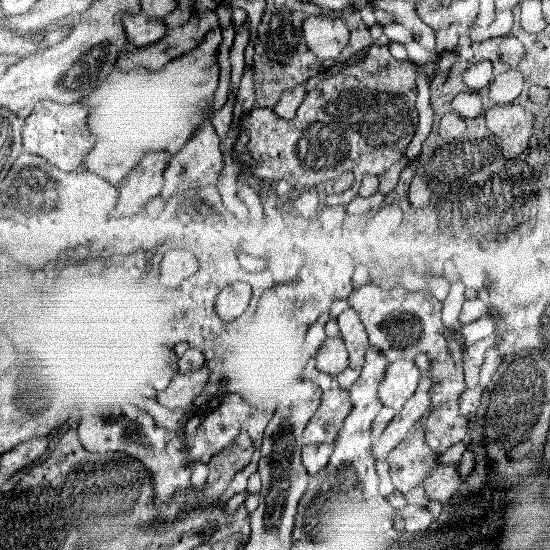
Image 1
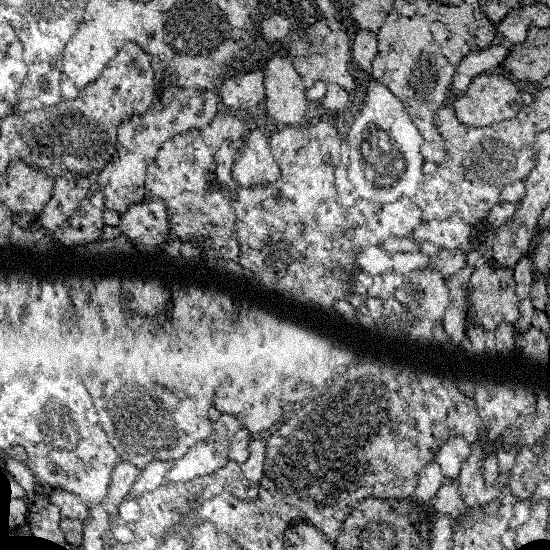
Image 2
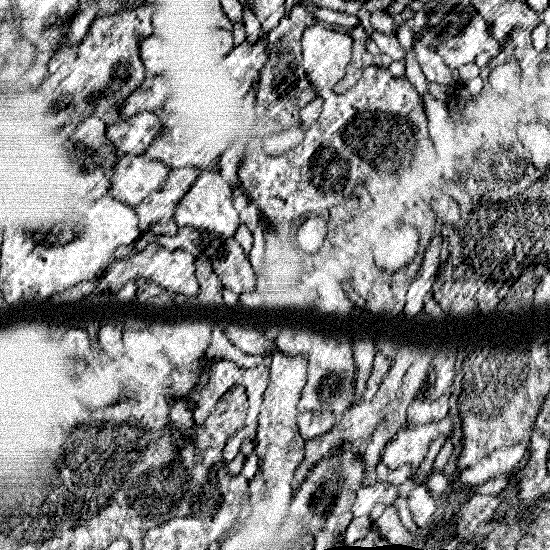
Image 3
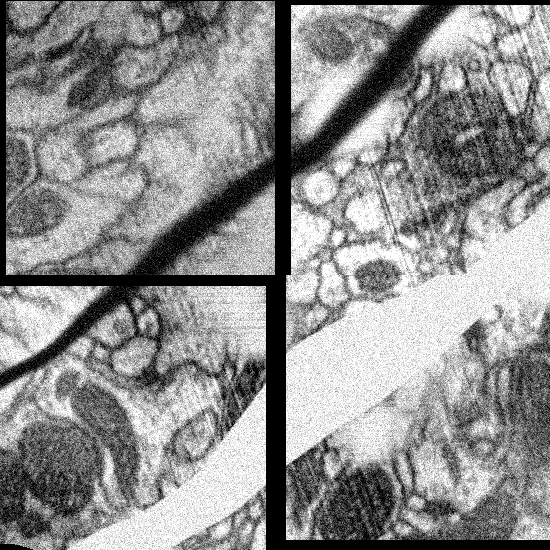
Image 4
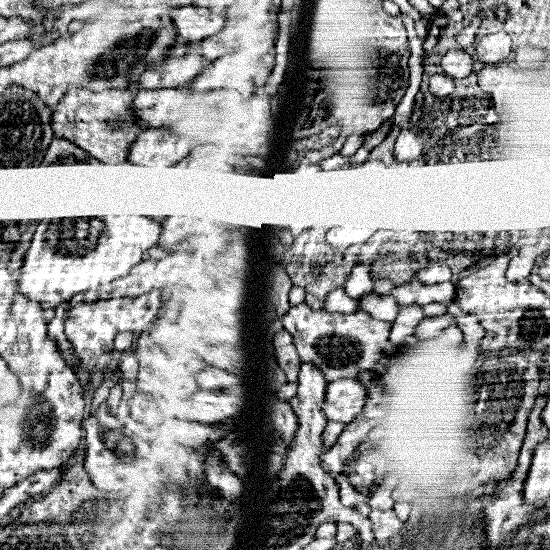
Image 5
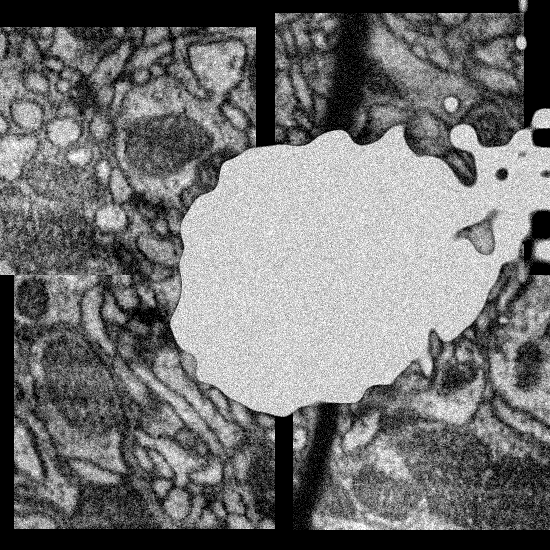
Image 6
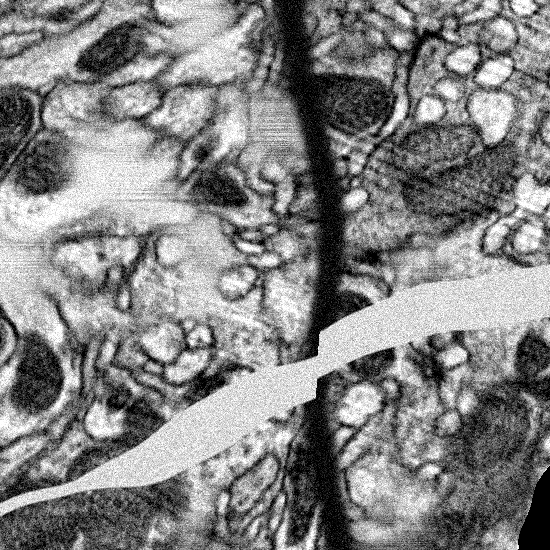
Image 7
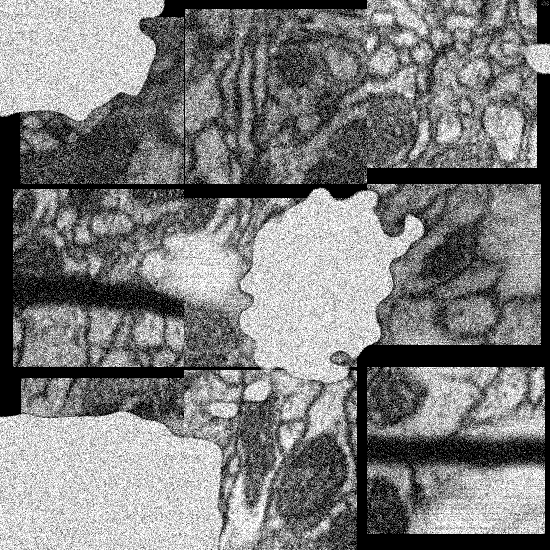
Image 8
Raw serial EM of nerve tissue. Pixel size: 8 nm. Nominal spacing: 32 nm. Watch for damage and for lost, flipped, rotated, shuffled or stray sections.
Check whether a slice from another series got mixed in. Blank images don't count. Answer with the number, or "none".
2

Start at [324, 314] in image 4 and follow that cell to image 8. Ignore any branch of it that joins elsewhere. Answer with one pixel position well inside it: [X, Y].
[163, 360]

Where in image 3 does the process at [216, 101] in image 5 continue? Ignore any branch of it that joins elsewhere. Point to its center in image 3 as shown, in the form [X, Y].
[186, 141]

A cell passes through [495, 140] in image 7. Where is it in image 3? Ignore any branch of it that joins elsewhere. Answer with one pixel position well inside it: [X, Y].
[545, 142]

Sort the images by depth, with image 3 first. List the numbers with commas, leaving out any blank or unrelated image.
3, 6, 5, 1, 7, 8, 4

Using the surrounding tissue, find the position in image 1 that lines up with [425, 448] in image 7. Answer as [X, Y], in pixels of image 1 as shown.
[452, 427]

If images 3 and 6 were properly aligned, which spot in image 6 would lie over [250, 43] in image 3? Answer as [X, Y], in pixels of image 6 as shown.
[301, 41]

